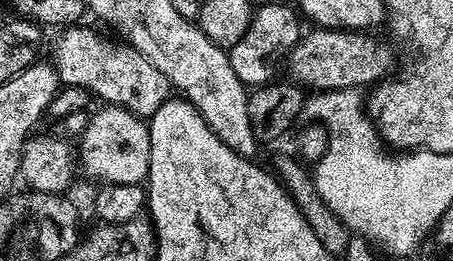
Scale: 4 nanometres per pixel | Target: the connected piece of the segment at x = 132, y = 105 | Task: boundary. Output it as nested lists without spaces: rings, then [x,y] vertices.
[[[72,24],[60,29],[55,38],[55,47],[51,50],[50,61],[55,67],[60,83],[67,86],[91,86],[95,94],[100,94],[104,103],[120,106],[140,118],[150,119],[161,104],[172,97],[173,87],[166,76],[157,72],[141,52],[122,41],[111,43],[102,38],[95,30],[84,24]]]

